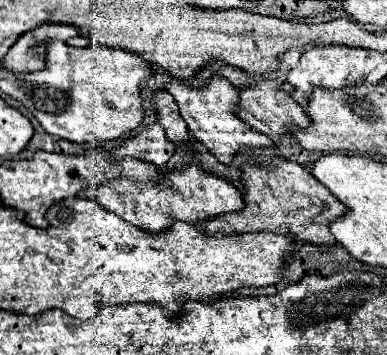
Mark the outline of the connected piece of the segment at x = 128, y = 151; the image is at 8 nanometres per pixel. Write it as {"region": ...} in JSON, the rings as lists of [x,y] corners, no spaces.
{"region":[[[159,124],[145,126],[137,136],[129,138],[125,144],[113,150],[113,156],[133,156],[145,162],[153,162],[163,168],[169,158],[175,154],[175,144],[165,136],[165,130]]]}

